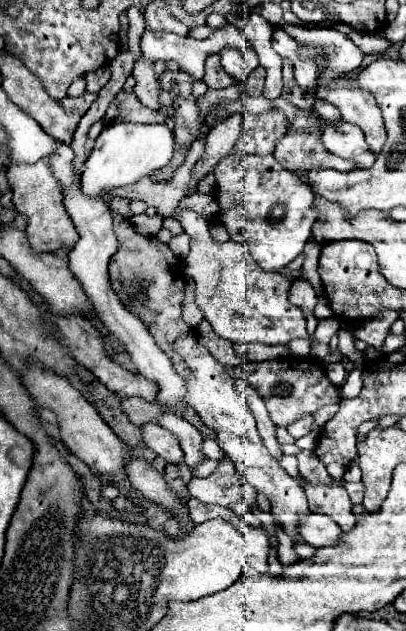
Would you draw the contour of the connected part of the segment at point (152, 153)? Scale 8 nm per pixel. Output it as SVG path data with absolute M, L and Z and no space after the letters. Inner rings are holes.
M114 123L102 129L90 157L84 163L82 191L86 195L112 197L108 189L136 183L140 177L164 167L172 159L174 137L166 125L140 125L140 123Z

